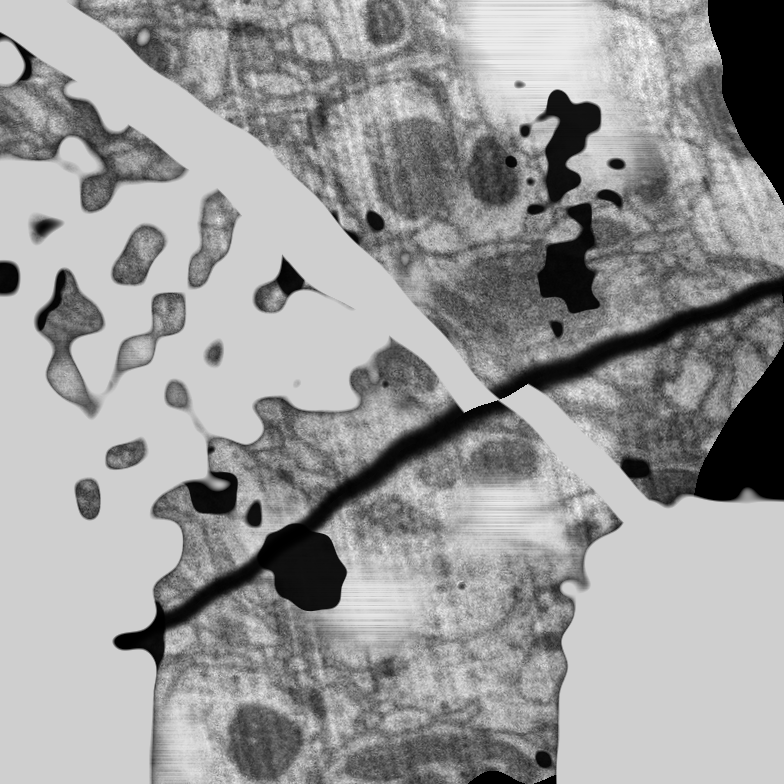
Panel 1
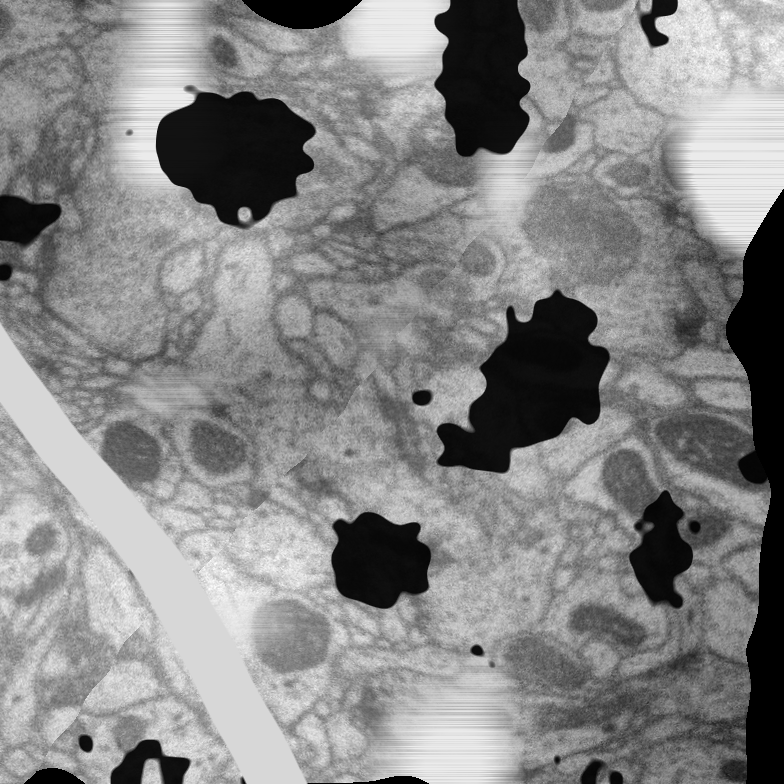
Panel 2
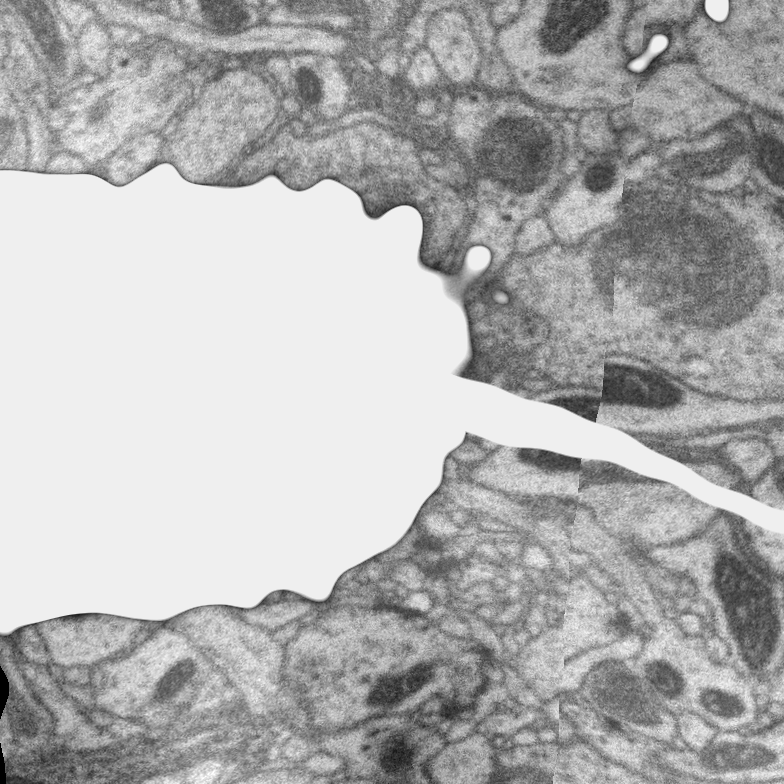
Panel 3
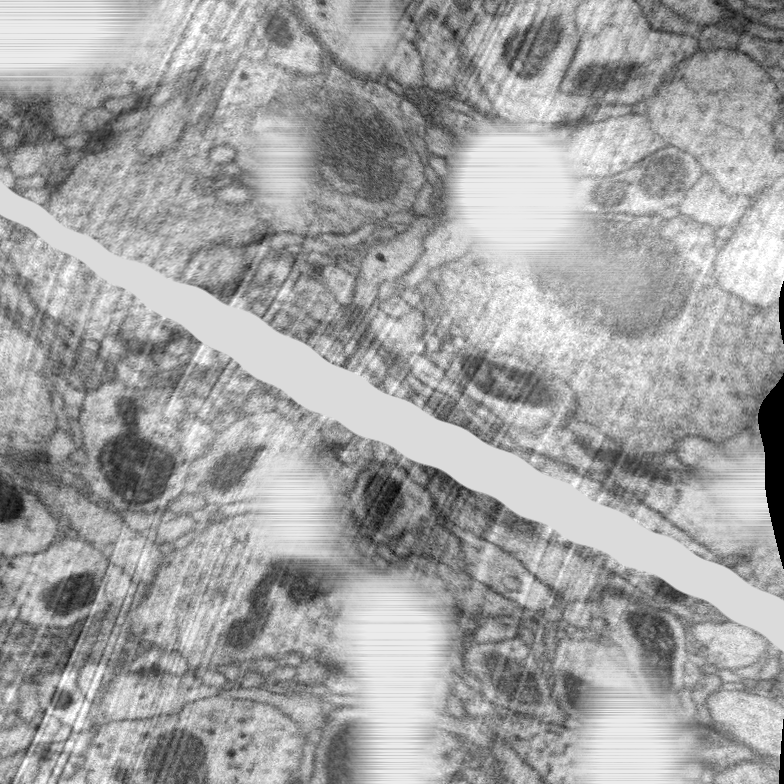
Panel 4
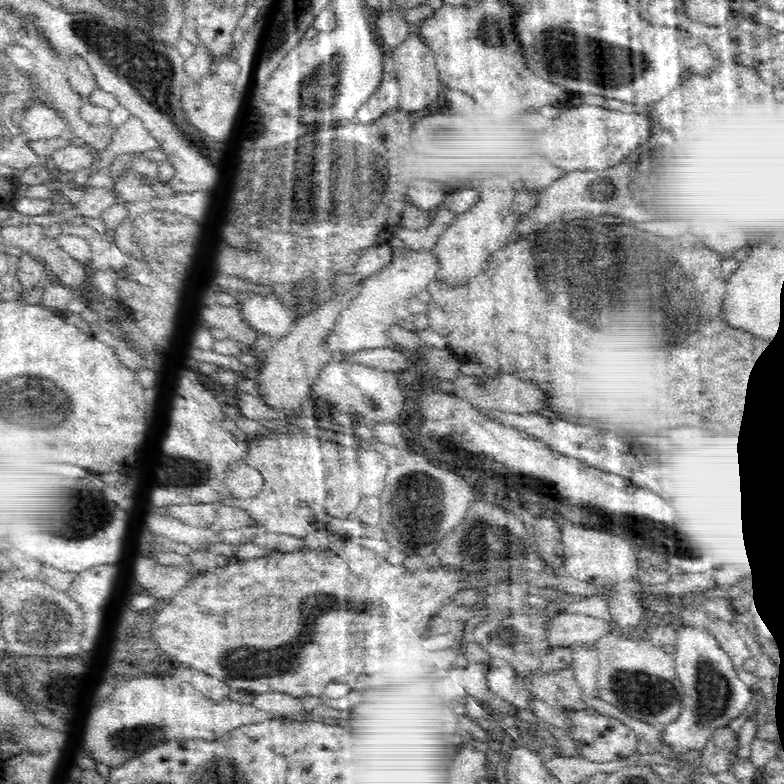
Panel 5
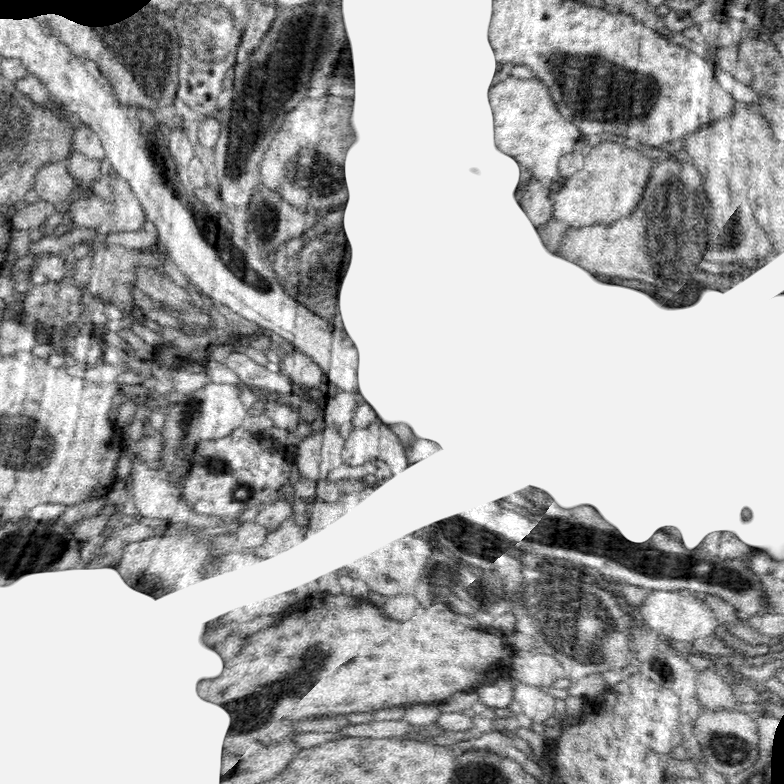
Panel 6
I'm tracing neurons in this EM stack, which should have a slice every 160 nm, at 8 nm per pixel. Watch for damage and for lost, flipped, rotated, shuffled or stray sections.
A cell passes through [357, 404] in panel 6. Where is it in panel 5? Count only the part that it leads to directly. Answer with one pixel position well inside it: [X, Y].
[383, 299]

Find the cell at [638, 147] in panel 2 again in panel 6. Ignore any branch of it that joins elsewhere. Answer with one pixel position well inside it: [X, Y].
[611, 181]

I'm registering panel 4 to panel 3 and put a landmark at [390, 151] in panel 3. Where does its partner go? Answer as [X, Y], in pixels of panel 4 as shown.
[360, 88]

